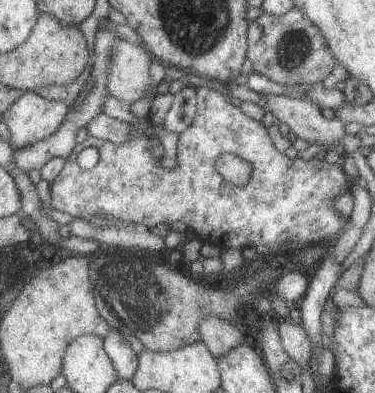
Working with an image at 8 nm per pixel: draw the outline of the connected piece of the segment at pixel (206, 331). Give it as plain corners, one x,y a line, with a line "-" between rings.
216,316
204,318
201,323
204,341
210,346
216,357
231,354
248,339
236,324

